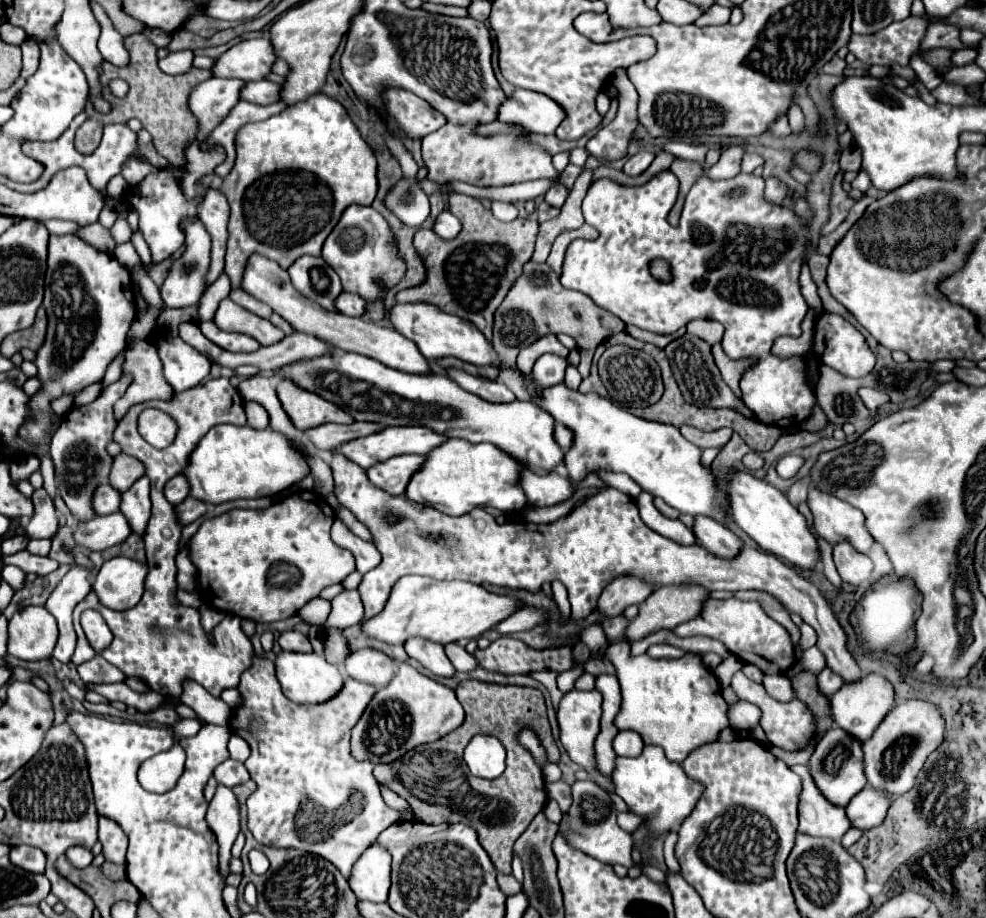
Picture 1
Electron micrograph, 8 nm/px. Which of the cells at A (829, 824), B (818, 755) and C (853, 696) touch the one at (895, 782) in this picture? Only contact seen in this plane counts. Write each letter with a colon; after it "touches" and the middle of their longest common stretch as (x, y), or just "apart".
A: apart
B: touches (863, 765)
C: touches (878, 725)

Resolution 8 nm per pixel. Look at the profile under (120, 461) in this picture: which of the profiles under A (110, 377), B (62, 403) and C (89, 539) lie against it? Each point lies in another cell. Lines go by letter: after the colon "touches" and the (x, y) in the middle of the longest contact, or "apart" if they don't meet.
A: apart
B: apart
C: apart

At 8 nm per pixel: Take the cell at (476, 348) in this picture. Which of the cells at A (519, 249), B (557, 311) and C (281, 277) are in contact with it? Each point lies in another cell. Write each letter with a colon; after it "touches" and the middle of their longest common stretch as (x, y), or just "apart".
A: touches (449, 313)
B: touches (496, 353)
C: touches (411, 341)

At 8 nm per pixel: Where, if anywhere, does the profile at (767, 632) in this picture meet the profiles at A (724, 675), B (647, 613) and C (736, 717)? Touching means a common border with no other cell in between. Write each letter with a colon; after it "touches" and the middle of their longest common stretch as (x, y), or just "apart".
A: touches (737, 657)
B: touches (691, 618)
C: apart

